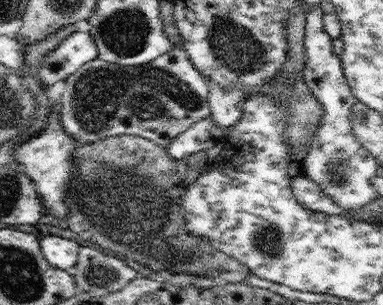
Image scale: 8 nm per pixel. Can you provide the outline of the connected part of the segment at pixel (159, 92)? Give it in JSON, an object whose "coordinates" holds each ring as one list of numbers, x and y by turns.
{"coordinates":[[173,47,171,52,158,56,146,65,121,66,99,58,87,62,65,79,61,104,61,124,80,144,119,135,135,135,167,147,175,137,211,112,207,83,183,47]]}

